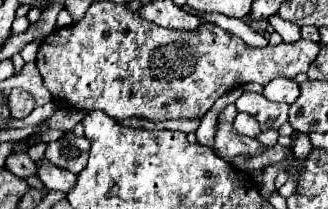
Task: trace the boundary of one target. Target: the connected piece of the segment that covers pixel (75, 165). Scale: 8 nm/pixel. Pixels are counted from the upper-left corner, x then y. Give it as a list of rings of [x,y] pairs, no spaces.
[[[72,130],[64,132],[60,140],[50,142],[46,148],[46,158],[58,168],[66,168],[80,174],[86,168],[90,154],[90,140],[86,136],[76,136]]]

